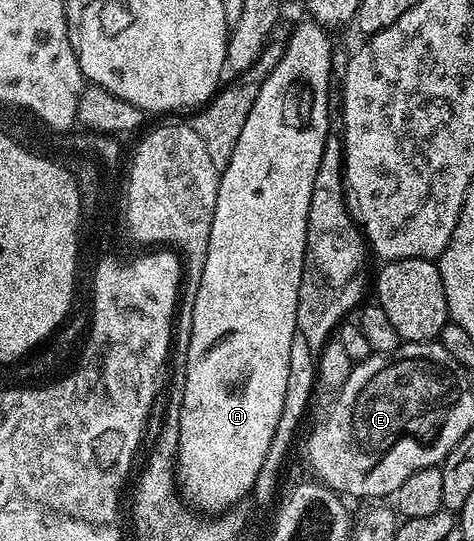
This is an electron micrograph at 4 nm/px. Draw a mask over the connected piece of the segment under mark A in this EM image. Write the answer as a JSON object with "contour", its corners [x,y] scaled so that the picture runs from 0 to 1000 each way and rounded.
{"contour":[[[643,33],[612,63],[601,98],[561,137],[559,150],[542,155],[538,189],[458,340],[437,477],[403,580],[403,632],[386,652],[390,719],[382,730],[371,861],[380,915],[428,950],[464,950],[532,911],[597,763],[614,632],[627,616],[656,351],[665,351],[665,322],[673,322],[673,299],[698,250],[694,139],[703,133],[703,81],[692,65],[658,33]]]}

